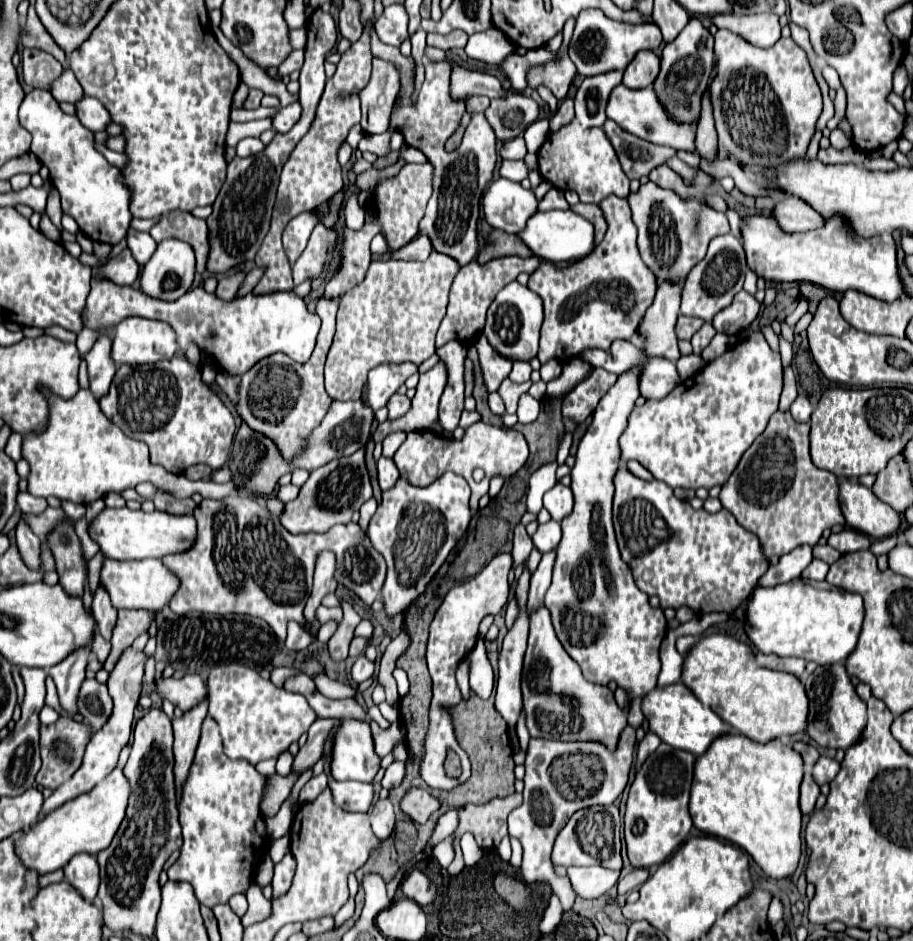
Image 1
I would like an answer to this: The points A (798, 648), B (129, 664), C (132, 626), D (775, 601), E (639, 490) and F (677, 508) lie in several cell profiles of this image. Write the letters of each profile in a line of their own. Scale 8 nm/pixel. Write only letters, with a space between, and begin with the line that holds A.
A D
B
C
E F

